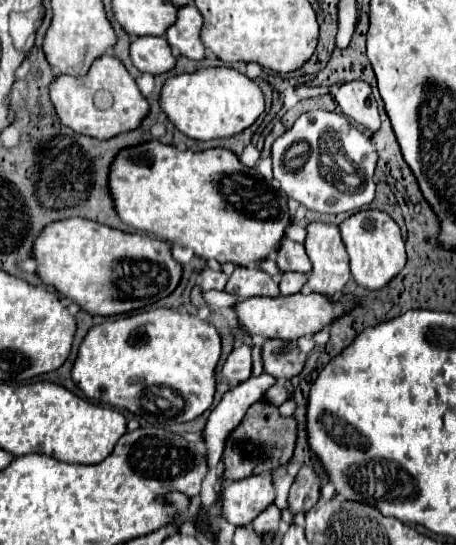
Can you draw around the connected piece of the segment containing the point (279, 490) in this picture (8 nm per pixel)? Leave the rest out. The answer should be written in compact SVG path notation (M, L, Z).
M280 467L280 469L276 469L276 473L278 475L282 475L282 477L278 477L276 473L274 473L274 487L276 487L276 507L278 509L288 509L288 491L290 491L290 485L292 485L292 477L288 477L286 473L286 467Z

